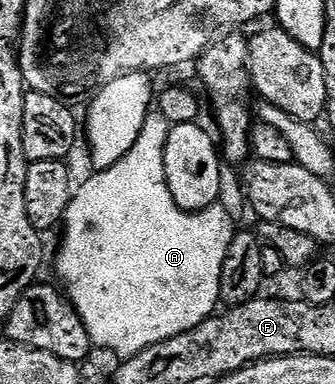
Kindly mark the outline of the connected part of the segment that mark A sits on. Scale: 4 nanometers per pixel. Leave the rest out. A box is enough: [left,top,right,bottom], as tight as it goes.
[56,112,234,359]

